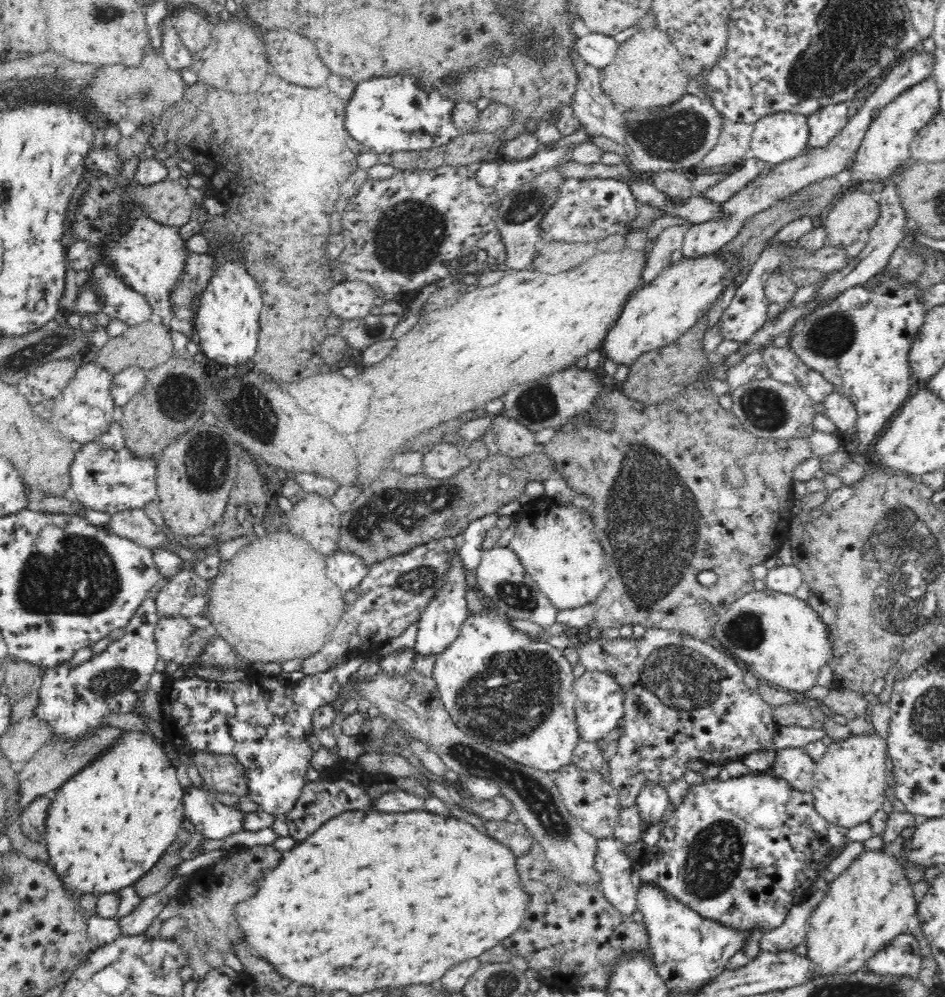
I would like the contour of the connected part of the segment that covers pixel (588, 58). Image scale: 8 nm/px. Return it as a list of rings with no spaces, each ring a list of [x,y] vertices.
[[[590,32],[575,43],[577,55],[588,64],[603,69],[616,56],[619,43],[612,36]]]

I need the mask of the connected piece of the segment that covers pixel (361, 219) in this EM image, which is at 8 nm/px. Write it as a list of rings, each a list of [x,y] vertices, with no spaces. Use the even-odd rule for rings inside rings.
[[[444,163],[435,169],[396,170],[390,178],[384,180],[374,180],[368,176],[357,192],[347,199],[349,203],[341,213],[340,232],[346,241],[346,250],[339,256],[345,280],[364,280],[376,288],[380,286],[380,290],[384,290],[382,293],[394,290],[392,286],[396,282],[395,294],[400,296],[408,294],[408,290],[418,290],[446,278],[451,274],[448,270],[450,260],[473,258],[479,250],[488,255],[486,266],[504,264],[506,260],[506,249],[493,225],[500,199],[493,187],[480,186],[476,182],[475,174],[468,171],[466,165],[450,166]],[[354,238],[362,244],[352,248]],[[364,268],[374,270],[378,274],[358,274],[358,270],[363,271]]]

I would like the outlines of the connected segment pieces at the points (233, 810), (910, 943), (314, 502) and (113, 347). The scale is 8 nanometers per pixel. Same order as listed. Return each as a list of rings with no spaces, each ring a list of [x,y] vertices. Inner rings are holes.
[[[192,787],[183,796],[183,807],[185,810],[185,817],[189,818],[195,826],[195,830],[203,834],[204,837],[210,840],[222,840],[228,838],[232,834],[238,834],[244,830],[244,820],[246,820],[246,813],[235,805],[222,804],[214,798],[213,791],[210,789],[197,789]]]
[[[902,934],[876,952],[864,968],[877,975],[910,976],[918,979],[921,962],[921,946],[916,938]]]
[[[304,494],[298,504],[287,512],[289,527],[321,554],[338,550],[340,520],[342,514],[329,497],[320,494]]]
[[[148,319],[137,325],[129,325],[124,333],[112,337],[101,349],[91,349],[86,358],[106,367],[113,375],[126,367],[142,367],[145,370],[156,368],[168,362],[174,356],[174,343],[170,326]]]

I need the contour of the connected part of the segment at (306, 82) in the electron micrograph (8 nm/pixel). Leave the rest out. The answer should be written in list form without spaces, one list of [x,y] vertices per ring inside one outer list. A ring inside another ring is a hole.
[[[290,30],[262,32],[268,60],[278,76],[300,86],[318,88],[330,76],[316,46],[304,36]]]

